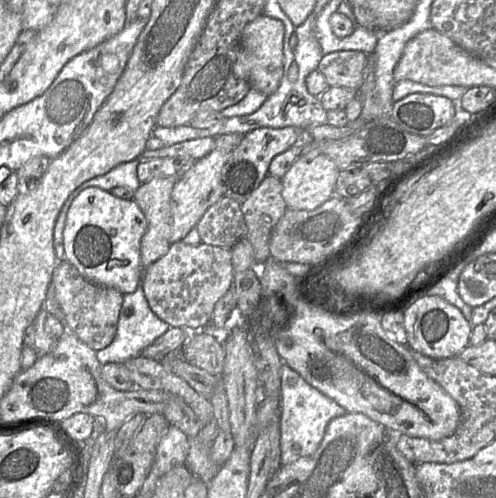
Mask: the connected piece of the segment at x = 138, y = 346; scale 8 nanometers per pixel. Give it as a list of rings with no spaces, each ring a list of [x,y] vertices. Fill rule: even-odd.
[[[140,285],[135,292],[124,294],[115,338],[109,346],[97,351],[97,358],[102,365],[125,363],[141,355],[147,346],[168,331],[170,327],[168,323],[160,319],[150,308],[143,287]]]

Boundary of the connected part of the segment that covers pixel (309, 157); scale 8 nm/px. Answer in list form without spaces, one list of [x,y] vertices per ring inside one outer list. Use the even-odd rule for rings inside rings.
[[[304,153],[282,178],[282,197],[288,209],[311,211],[335,195],[339,170],[324,154]]]

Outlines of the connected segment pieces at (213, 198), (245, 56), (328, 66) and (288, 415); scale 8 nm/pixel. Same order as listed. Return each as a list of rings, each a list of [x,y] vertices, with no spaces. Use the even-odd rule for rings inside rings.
[[[238,133],[223,134],[215,137],[215,148],[206,156],[199,159],[181,176],[171,193],[172,228],[170,242],[182,241],[205,212],[224,196],[221,174],[224,164],[233,150],[240,144],[243,135]]]
[[[264,14],[248,23],[242,32],[241,48],[234,66],[234,72],[239,78],[246,80],[252,89],[266,96],[272,95],[278,89],[283,77],[283,39],[283,23]]]
[[[337,51],[322,57],[318,70],[325,76],[329,87],[343,87],[359,91],[369,56],[360,51]]]
[[[283,363],[281,367],[281,465],[312,455],[319,447],[329,422],[347,411],[334,400],[309,385],[295,370]]]

